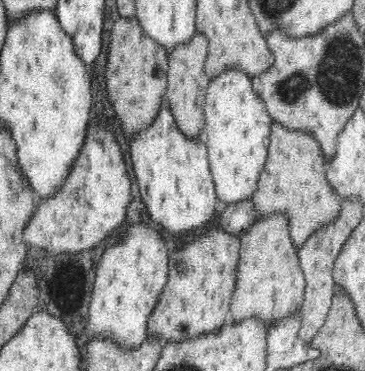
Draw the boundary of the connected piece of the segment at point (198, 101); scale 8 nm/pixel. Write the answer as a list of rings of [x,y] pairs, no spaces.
[[[195,30],[194,36],[178,44],[169,56],[169,68],[167,72],[167,89],[165,98],[167,106],[173,114],[177,127],[182,131],[186,138],[203,137],[203,128],[205,124],[205,96],[206,88],[210,78],[205,71],[205,62],[209,50],[207,38]]]

